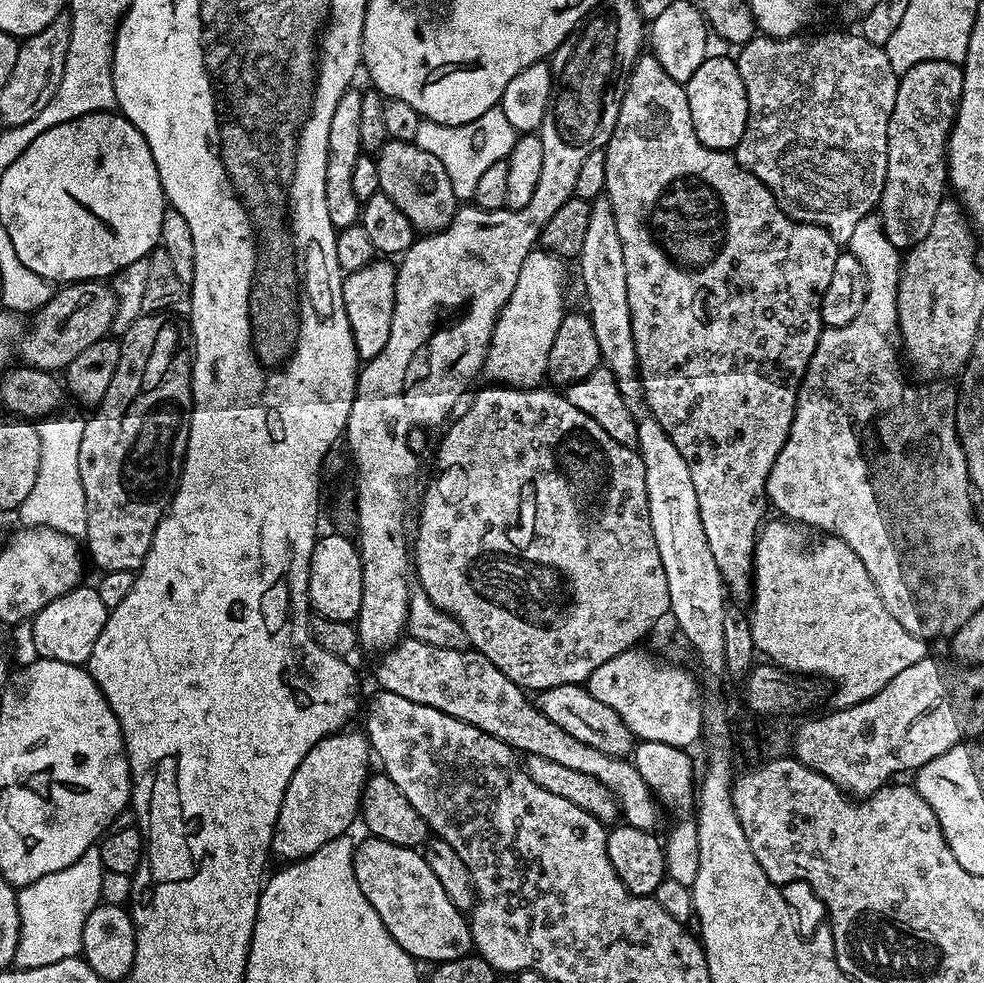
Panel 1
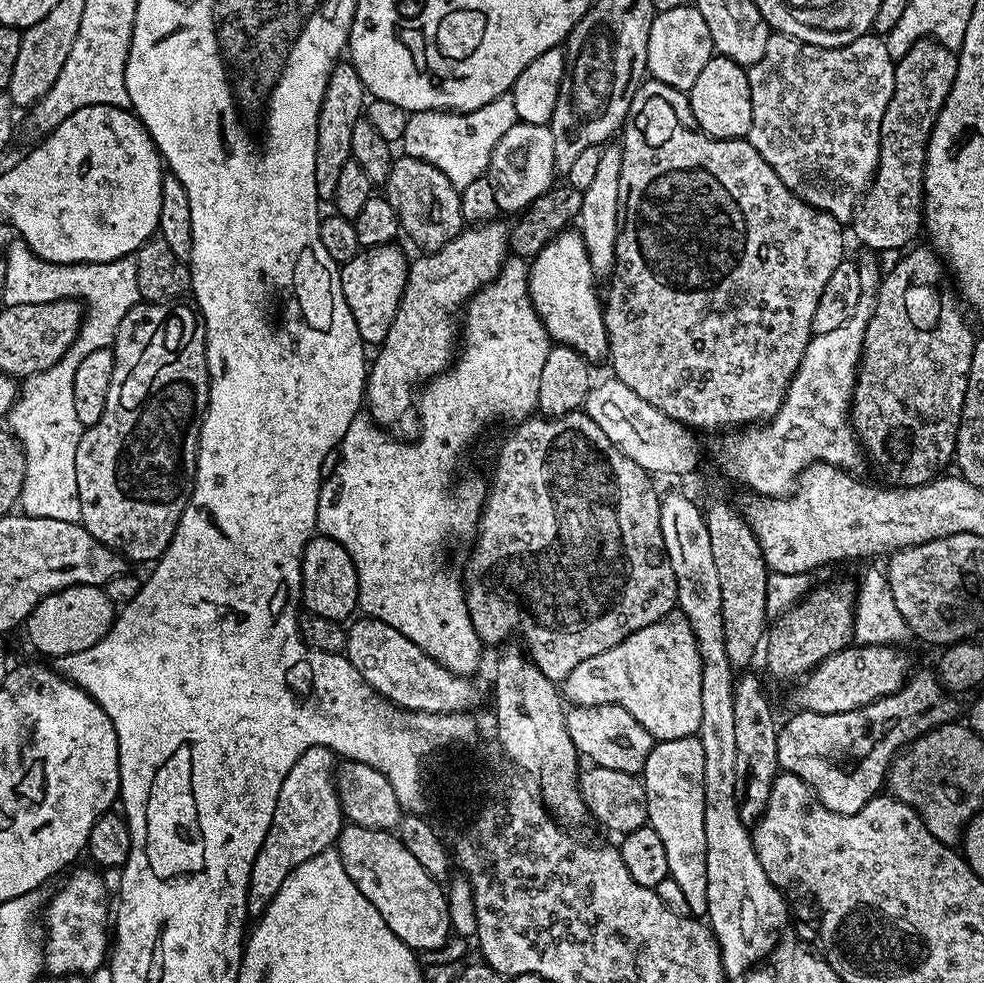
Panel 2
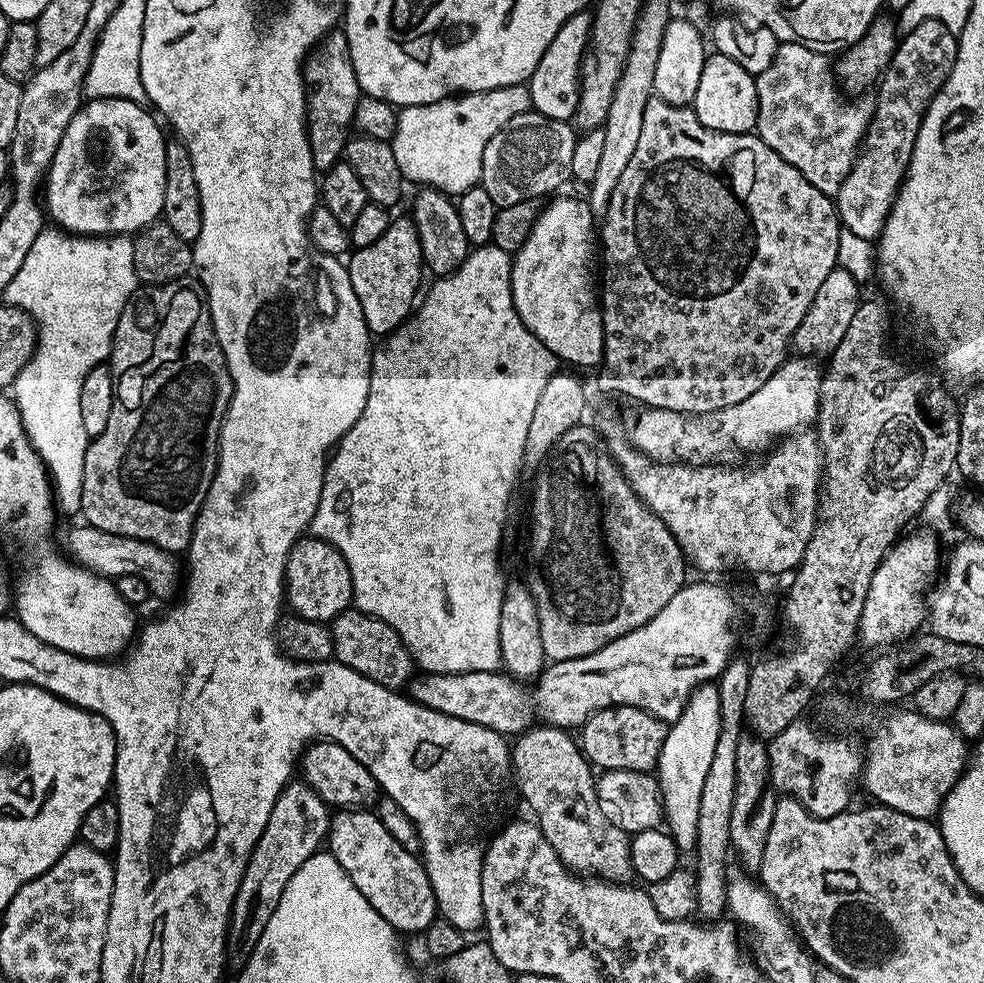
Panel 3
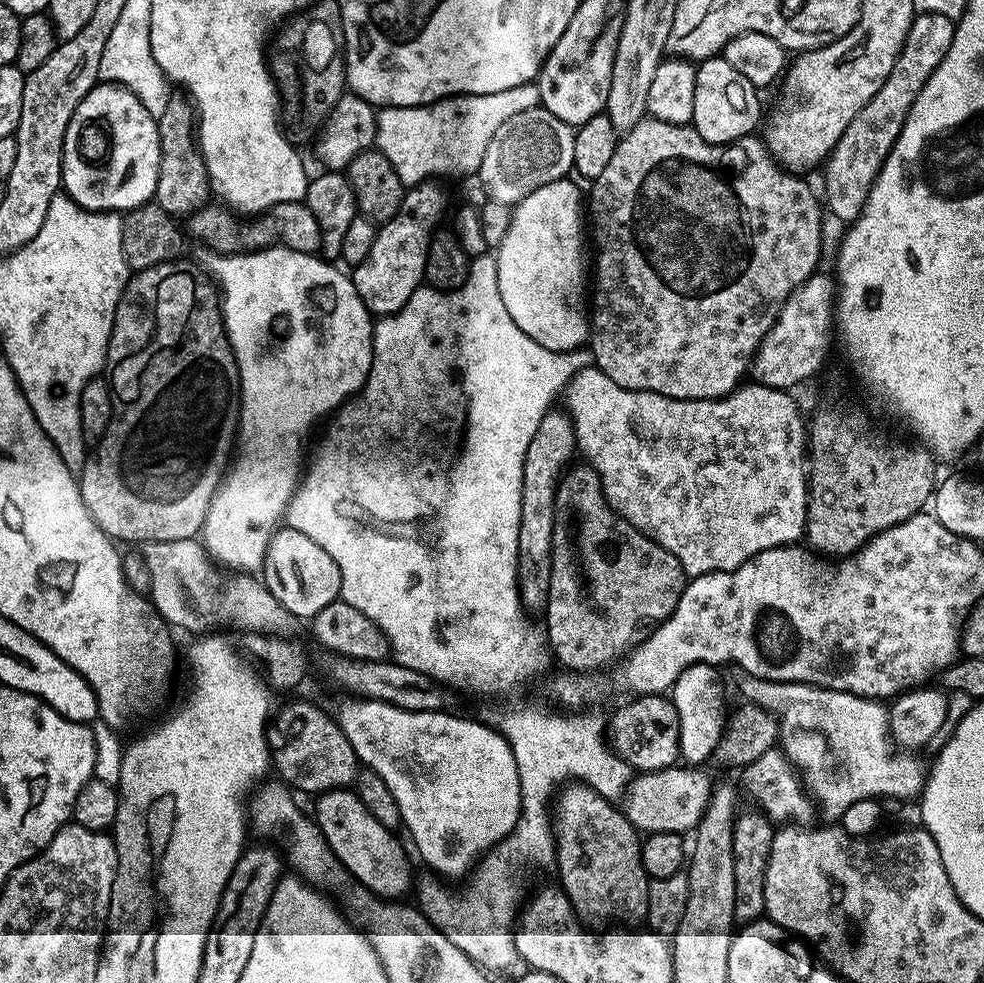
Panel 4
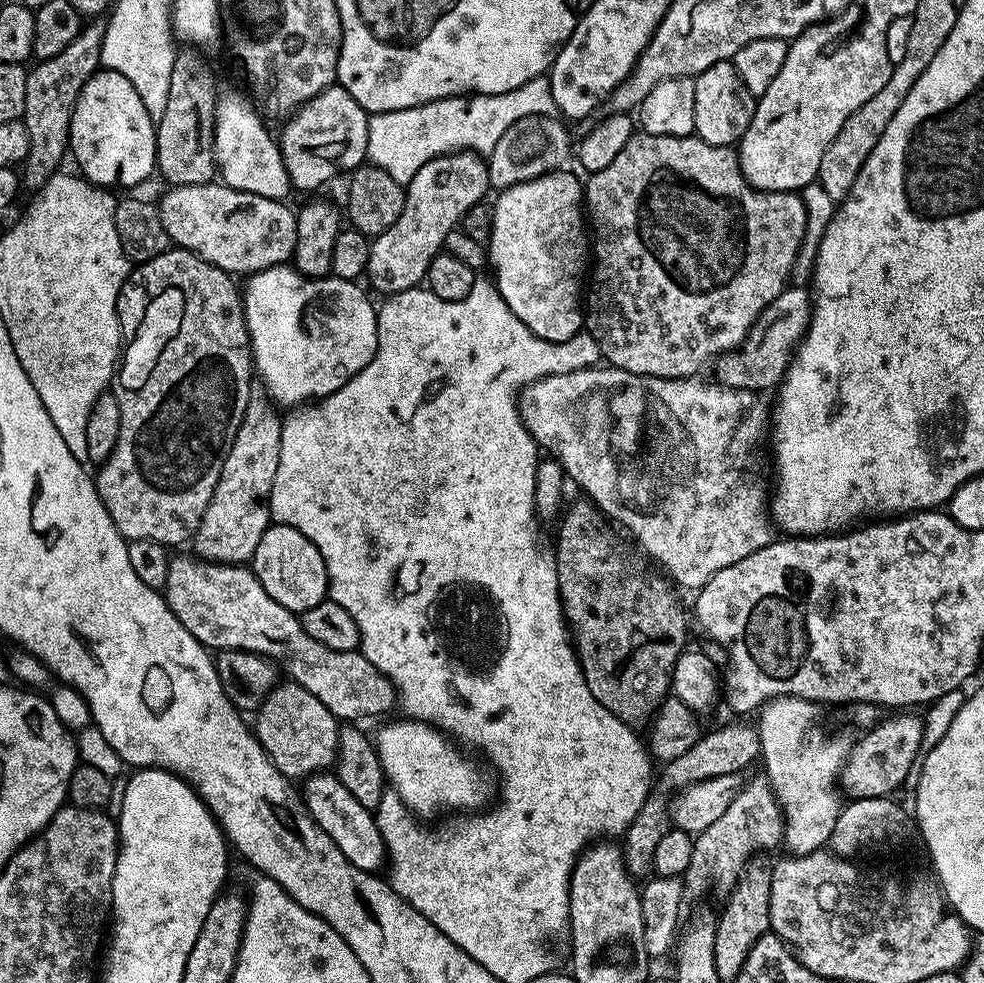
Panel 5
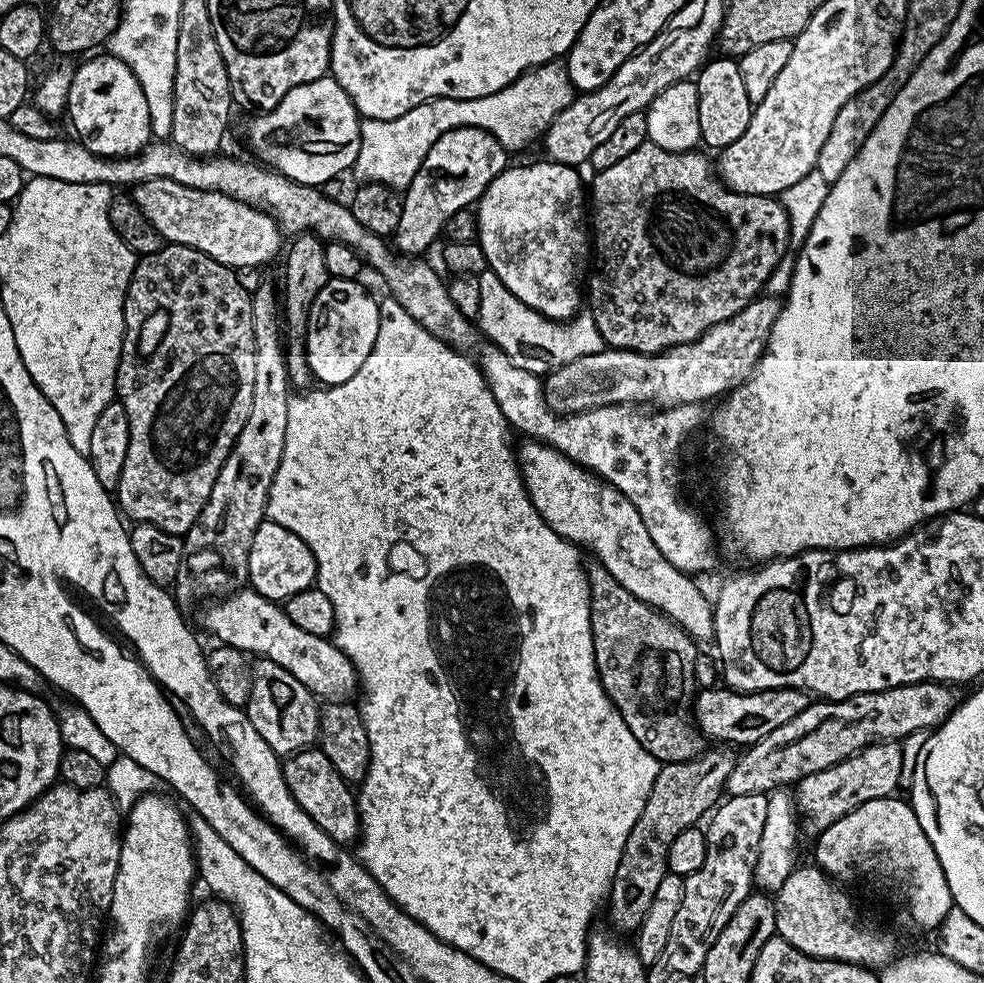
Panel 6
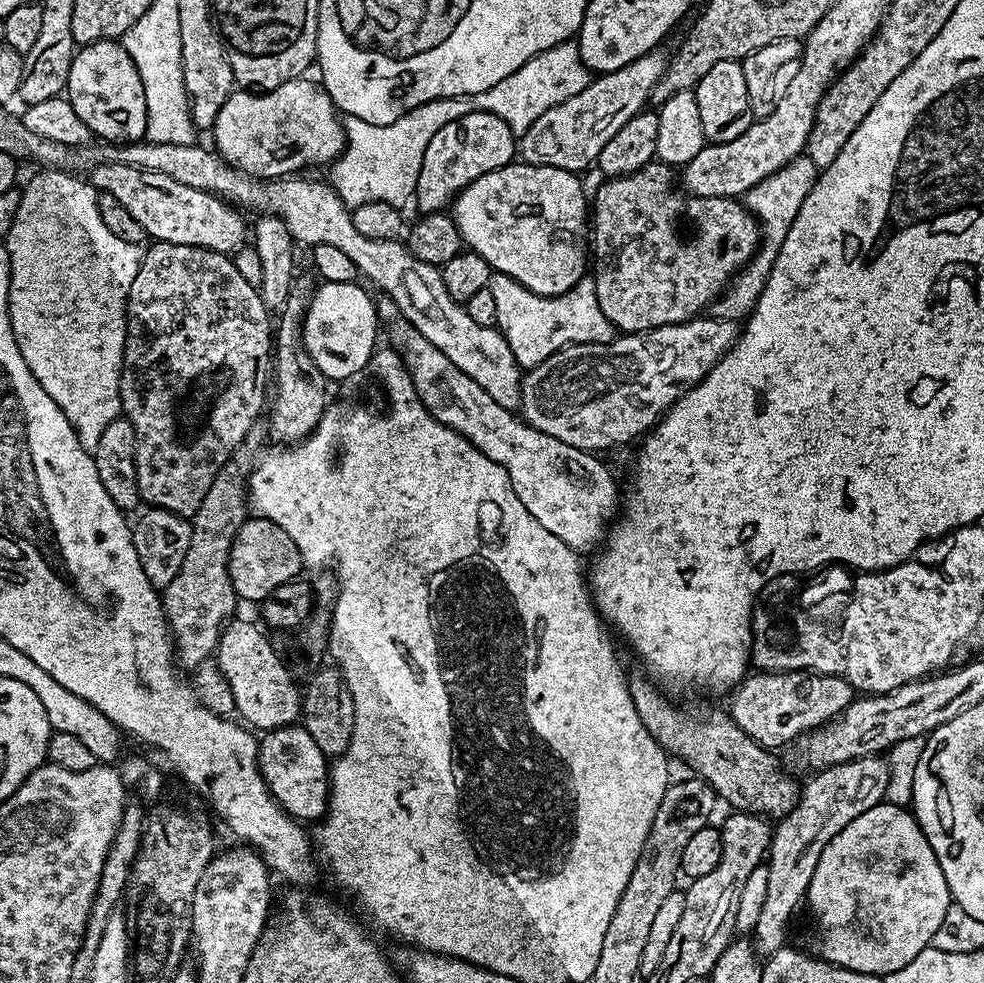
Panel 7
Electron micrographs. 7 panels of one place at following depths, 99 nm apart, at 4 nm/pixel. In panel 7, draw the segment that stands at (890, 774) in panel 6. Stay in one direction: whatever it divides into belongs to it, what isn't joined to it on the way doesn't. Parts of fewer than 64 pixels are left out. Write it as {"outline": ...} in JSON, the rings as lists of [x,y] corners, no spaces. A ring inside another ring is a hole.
{"outline":[[[877,754],[823,768],[809,779],[812,781],[808,785],[805,783],[801,787],[799,802],[788,816],[777,823],[780,825],[775,825],[766,853],[766,902],[762,902],[762,914],[758,914],[756,931],[750,936],[757,956],[767,958],[785,947],[788,919],[808,895],[810,878],[814,878],[814,866],[818,866],[822,850],[826,850],[830,838],[834,838],[842,826],[850,826],[858,814],[866,814],[868,808],[878,806],[885,799],[888,777],[888,761]]]}

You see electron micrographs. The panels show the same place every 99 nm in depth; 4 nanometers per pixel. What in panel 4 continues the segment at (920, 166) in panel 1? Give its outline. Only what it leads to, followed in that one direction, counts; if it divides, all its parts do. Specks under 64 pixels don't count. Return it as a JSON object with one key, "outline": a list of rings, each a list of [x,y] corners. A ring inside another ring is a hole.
{"outline":[[[922,12],[913,18],[900,57],[894,62],[894,70],[890,70],[890,78],[886,78],[886,82],[882,82],[882,90],[878,90],[878,94],[874,94],[874,98],[870,98],[870,102],[854,114],[854,122],[846,126],[842,138],[838,138],[823,165],[822,200],[828,212],[838,214],[838,218],[846,222],[856,220],[863,214],[872,183],[876,181],[876,175],[910,114],[910,106],[914,106],[918,94],[922,94],[922,86],[926,86],[930,74],[938,70],[938,62],[946,58],[950,42],[954,42],[955,29],[956,21],[946,18],[946,14]]]}

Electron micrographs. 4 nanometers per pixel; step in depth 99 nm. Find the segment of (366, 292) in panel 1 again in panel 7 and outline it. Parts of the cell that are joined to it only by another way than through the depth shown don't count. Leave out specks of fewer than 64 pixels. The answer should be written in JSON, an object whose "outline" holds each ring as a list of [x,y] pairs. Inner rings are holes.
{"outline":[[[471,112],[462,114],[462,118],[454,122],[446,122],[446,126],[430,138],[430,146],[426,146],[426,158],[422,158],[414,204],[424,214],[447,209],[456,195],[470,186],[470,182],[482,178],[482,174],[490,174],[513,163],[517,152],[517,133],[510,130],[503,116],[493,112]]]}

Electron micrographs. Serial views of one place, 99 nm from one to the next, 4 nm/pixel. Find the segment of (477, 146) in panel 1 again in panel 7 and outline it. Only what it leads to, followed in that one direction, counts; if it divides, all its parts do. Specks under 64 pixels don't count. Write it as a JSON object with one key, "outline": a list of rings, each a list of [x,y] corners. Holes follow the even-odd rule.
{"outline":[[[565,42],[530,58],[530,62],[518,66],[510,78],[477,96],[431,100],[386,126],[374,126],[374,122],[344,116],[344,151],[330,165],[332,188],[349,209],[366,202],[386,202],[403,209],[404,203],[413,199],[422,158],[426,158],[426,146],[430,146],[430,138],[434,138],[446,122],[454,122],[462,118],[462,114],[471,112],[493,112],[504,117],[512,132],[523,134],[542,118],[542,114],[546,114],[546,110],[566,102],[566,98],[574,98],[574,94],[582,94],[593,80],[593,73],[588,71],[580,57],[579,43]]]}

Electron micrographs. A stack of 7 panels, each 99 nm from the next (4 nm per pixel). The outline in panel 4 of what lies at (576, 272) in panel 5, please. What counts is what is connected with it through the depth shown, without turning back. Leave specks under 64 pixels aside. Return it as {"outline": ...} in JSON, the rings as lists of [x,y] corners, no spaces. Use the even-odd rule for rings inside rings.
{"outline":[[[572,178],[560,179],[550,182],[534,190],[526,198],[522,198],[512,208],[512,217],[510,218],[510,226],[506,230],[506,238],[502,238],[498,251],[495,253],[496,265],[498,266],[498,291],[502,293],[502,302],[509,312],[510,318],[514,318],[514,322],[518,322],[518,330],[522,330],[526,334],[530,334],[530,338],[534,338],[534,342],[538,342],[538,346],[546,346],[546,350],[551,352],[576,352],[580,347],[587,345],[590,340],[590,268],[584,265],[584,236],[586,240],[586,200],[580,196],[580,188],[575,184],[577,181]]]}

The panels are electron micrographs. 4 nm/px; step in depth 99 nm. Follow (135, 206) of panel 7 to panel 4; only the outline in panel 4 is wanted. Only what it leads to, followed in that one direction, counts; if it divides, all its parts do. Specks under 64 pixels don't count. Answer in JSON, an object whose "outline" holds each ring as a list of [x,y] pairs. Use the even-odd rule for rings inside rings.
{"outline":[[[295,200],[269,208],[259,217],[257,224],[235,224],[233,213],[224,206],[205,206],[193,212],[187,221],[187,231],[208,243],[209,249],[221,254],[236,254],[241,250],[259,250],[279,242],[283,247],[299,252],[319,253],[322,242],[322,229],[318,226],[318,218],[310,214],[307,204]]]}

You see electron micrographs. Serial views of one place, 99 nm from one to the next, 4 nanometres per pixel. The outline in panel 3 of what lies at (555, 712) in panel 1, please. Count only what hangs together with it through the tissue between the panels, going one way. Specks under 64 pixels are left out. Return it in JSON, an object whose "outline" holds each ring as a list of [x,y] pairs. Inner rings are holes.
{"outline":[[[619,704],[590,716],[579,729],[578,743],[589,764],[597,769],[652,772],[659,762],[659,752],[667,732],[665,721],[654,718],[641,708]]]}

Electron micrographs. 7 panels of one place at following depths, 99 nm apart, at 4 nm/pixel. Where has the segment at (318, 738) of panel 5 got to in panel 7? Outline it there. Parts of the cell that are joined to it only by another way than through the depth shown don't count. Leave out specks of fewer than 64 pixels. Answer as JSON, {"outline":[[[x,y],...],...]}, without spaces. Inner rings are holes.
{"outline":[[[229,619],[225,623],[214,659],[226,682],[230,682],[230,690],[234,690],[239,719],[245,725],[259,730],[284,728],[288,724],[297,723],[302,716],[301,685],[292,681],[287,666],[280,661],[275,646],[268,641],[269,633],[259,623],[256,625],[248,620],[236,619]]]}

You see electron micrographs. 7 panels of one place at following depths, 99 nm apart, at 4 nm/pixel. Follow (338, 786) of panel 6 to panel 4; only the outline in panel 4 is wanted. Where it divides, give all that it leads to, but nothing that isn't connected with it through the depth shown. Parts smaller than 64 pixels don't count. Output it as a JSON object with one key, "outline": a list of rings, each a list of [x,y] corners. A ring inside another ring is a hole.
{"outline":[[[335,788],[319,793],[315,797],[317,828],[324,835],[324,841],[338,857],[345,873],[355,883],[368,888],[381,900],[399,901],[412,884],[412,864],[408,852],[400,845],[393,829],[382,826],[366,806],[356,797],[355,791],[348,788]]]}

